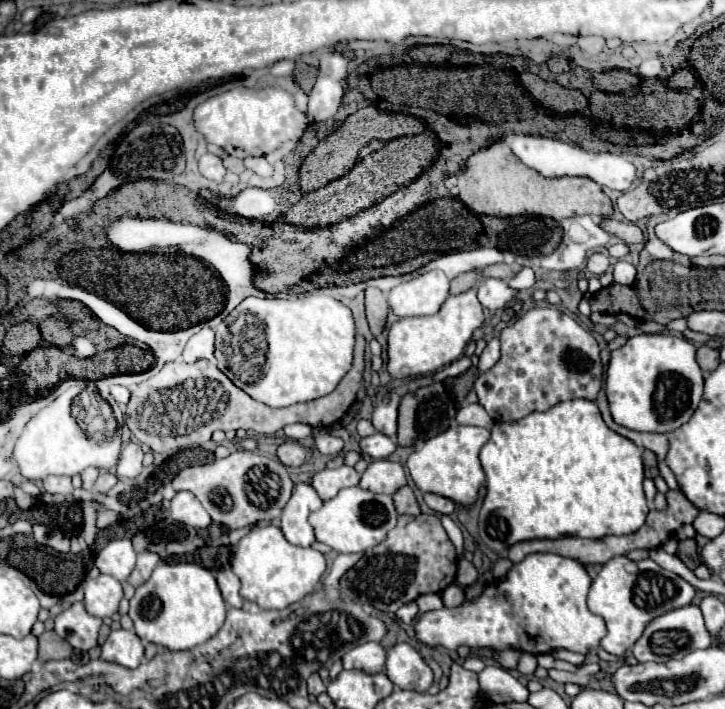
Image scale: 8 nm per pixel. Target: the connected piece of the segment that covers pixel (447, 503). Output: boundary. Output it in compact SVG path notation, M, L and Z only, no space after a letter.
M424 494L424 502L428 504L428 508L432 508L438 514L452 514L456 508L452 500L444 496L436 496L436 494Z

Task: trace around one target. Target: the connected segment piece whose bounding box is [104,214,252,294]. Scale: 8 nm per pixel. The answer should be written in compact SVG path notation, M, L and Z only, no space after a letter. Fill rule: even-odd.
M120 216L116 218L108 228L104 228L106 240L118 248L120 252L146 252L150 248L176 248L182 254L192 255L206 262L226 284L226 290L230 294L234 284L242 284L248 274L248 256L252 254L252 246L240 240L234 240L226 234L198 226L198 224L188 224L188 222L172 222L168 218L140 218L140 216Z

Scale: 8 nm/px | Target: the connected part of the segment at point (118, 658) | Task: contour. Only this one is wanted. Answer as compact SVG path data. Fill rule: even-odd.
M114 630L102 644L102 660L120 664L124 668L136 668L144 660L142 640L130 630Z

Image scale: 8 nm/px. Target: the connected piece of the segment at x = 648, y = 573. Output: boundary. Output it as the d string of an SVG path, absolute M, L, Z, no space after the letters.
M616 556L602 566L598 576L592 580L588 594L588 608L602 616L606 622L606 636L600 640L600 646L622 658L624 652L642 636L648 622L670 610L688 606L694 598L694 588L682 580L678 574L660 568L654 560L646 558L632 562L626 556Z

